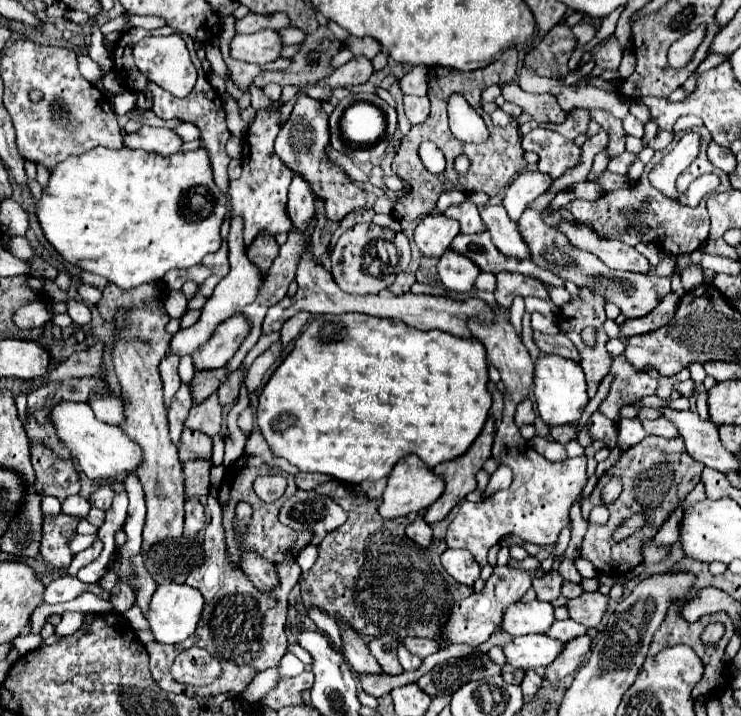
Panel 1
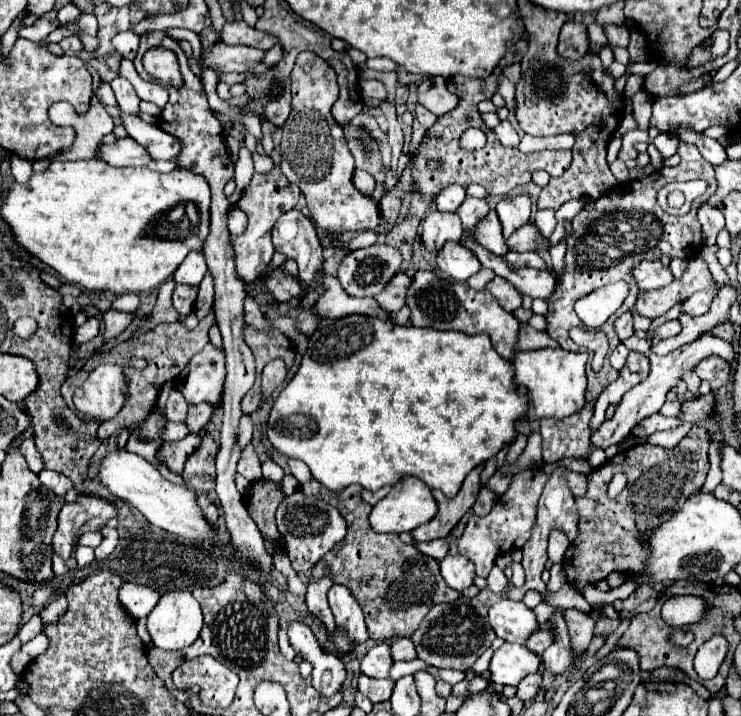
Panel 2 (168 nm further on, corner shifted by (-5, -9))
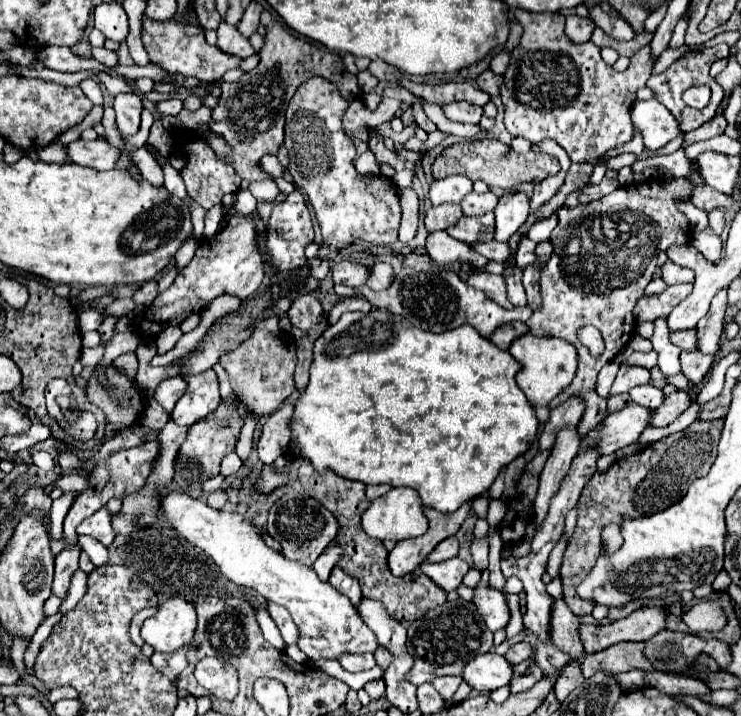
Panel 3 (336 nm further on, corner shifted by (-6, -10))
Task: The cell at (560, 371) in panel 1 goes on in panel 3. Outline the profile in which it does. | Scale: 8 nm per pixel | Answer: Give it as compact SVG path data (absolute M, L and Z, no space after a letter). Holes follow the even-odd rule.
M528 333L516 339L508 351L522 365L522 369L516 375L516 383L526 393L532 407L546 407L572 383L578 369L578 351L564 339L542 339Z

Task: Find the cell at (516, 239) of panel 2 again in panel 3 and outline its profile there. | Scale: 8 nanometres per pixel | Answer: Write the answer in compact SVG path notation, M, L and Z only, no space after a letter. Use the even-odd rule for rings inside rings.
M490 241L490 243L476 243L474 249L484 255L490 261L500 261L504 263L510 257L510 245L508 243L498 243L498 241Z

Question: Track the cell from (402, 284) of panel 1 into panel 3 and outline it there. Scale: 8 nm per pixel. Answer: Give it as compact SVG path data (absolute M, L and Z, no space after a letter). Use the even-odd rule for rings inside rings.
M374 263L372 273L370 273L370 283L366 283L366 285L374 291L384 291L386 287L392 285L392 281L394 281L392 267L388 263Z

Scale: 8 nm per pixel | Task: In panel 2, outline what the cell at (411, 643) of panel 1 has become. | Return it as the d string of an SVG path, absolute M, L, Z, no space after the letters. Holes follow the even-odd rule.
M397 638L391 642L391 654L393 654L393 660L413 660L417 658L415 654L415 646L409 638Z

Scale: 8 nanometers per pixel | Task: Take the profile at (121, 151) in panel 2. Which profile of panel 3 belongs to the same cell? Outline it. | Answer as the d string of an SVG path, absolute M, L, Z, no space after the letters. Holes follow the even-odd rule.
M78 139L68 145L68 159L72 163L92 167L98 171L108 171L114 169L122 151L118 147L112 147L108 141L98 139L98 141L84 141Z

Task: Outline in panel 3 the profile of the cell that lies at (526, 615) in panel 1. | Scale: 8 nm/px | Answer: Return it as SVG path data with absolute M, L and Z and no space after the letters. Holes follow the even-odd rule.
M489 570L482 571L482 581L476 587L476 597L474 603L480 611L480 615L484 617L486 627L496 633L500 629L506 629L508 621L510 621L510 609L502 597L502 593L494 591L488 587Z

